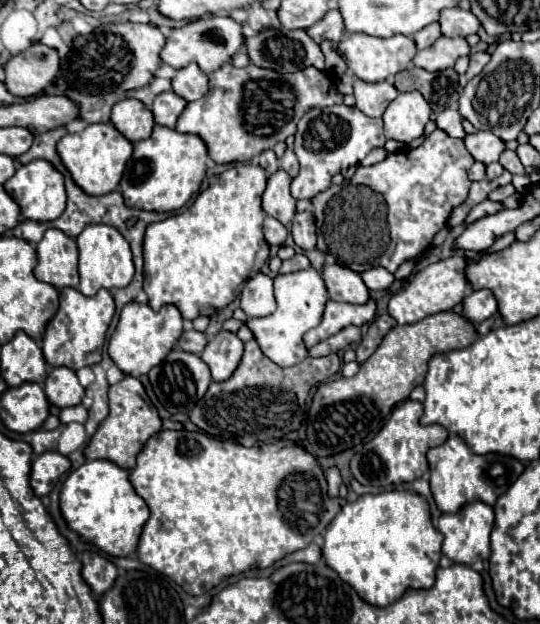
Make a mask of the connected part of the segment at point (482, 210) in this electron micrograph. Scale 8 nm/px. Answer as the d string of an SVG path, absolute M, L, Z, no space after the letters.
M485 200L485 202L477 204L477 206L467 214L465 226L471 226L475 220L479 220L479 218L483 218L483 216L489 216L489 214L495 214L495 212L499 212L499 210L501 210L501 204L499 204L499 202L489 202L489 200Z

